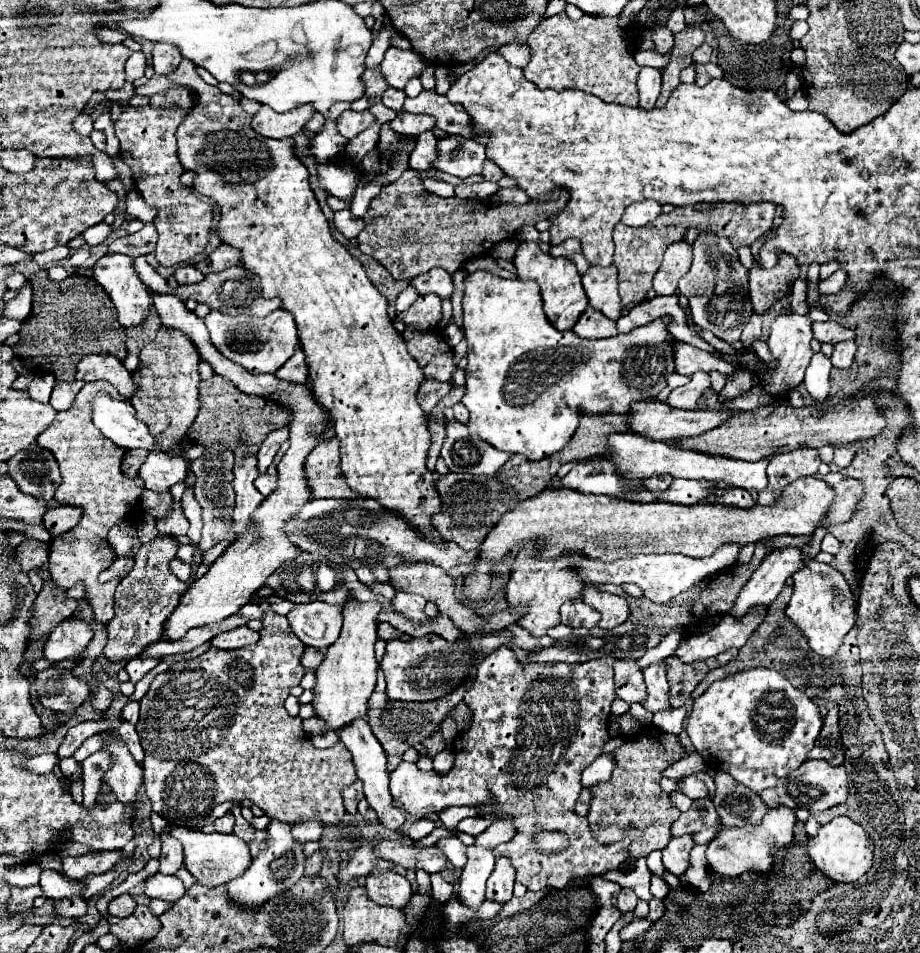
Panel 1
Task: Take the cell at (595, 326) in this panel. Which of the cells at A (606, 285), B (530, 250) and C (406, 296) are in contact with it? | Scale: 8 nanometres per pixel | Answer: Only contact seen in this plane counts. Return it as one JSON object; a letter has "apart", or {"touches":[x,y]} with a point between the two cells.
{"A":{"touches":[602,312]},"B":{"touches":[579,317]},"C":"apart"}

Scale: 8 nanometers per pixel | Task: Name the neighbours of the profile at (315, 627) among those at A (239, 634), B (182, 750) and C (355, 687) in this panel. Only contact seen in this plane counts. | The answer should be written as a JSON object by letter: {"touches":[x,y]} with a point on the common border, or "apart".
{"A":"apart","B":{"touches":[295,633]},"C":{"touches":[340,629]}}

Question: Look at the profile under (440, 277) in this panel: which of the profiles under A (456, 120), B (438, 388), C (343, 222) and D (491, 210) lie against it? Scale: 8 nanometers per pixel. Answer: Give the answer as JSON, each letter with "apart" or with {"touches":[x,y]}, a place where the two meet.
{"A":"apart","B":"apart","C":"apart","D":{"touches":[432,268]}}

